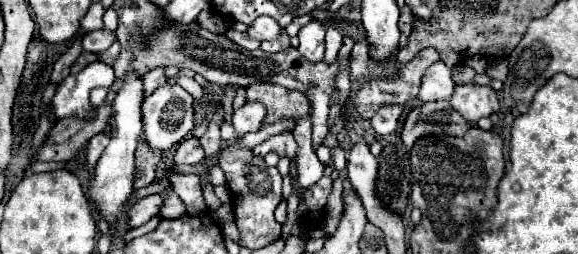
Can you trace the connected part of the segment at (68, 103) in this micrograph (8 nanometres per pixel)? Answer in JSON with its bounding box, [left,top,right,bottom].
[51,62,115,120]

